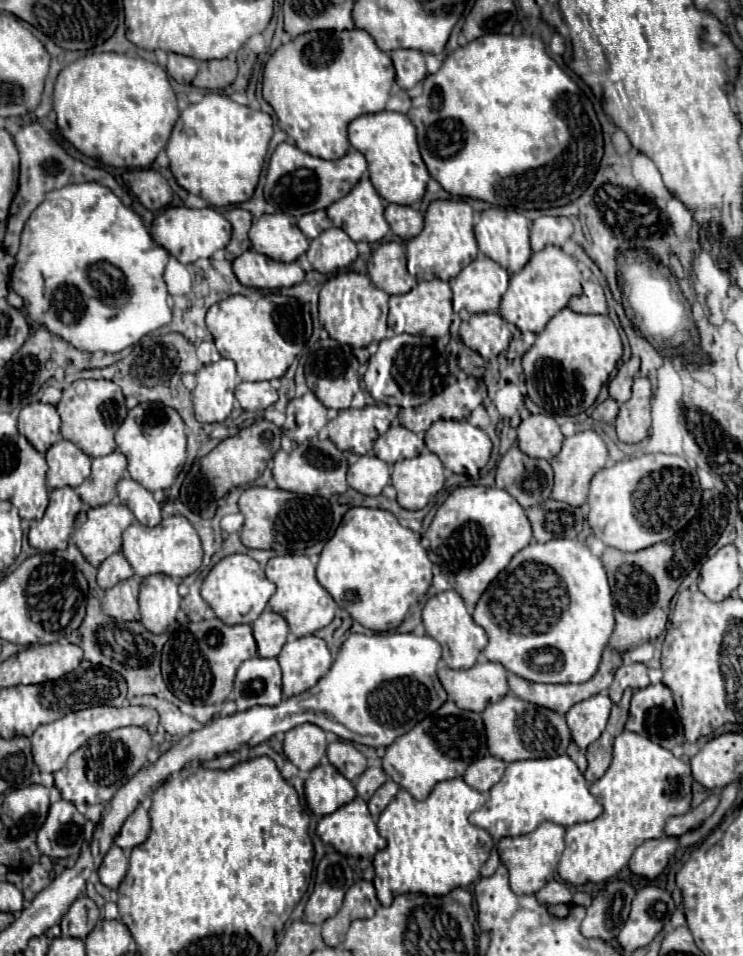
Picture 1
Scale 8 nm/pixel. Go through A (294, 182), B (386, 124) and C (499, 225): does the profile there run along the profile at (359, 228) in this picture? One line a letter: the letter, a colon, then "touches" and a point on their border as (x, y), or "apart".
A: touches (346, 193)
B: touches (375, 188)
C: apart

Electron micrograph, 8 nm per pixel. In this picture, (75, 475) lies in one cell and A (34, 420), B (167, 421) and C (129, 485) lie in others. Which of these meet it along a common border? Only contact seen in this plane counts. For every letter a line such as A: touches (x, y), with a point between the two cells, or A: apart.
A: touches (52, 444)
B: apart
C: apart

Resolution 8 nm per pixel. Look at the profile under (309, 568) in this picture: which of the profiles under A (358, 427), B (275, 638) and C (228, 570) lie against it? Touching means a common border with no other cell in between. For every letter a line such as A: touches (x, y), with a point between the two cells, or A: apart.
A: apart
B: touches (281, 615)
C: touches (273, 583)

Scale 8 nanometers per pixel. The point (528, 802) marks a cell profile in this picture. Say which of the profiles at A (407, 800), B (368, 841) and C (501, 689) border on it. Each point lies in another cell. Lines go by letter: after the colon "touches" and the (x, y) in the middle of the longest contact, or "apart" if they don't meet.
A: touches (486, 830)
B: apart
C: apart

